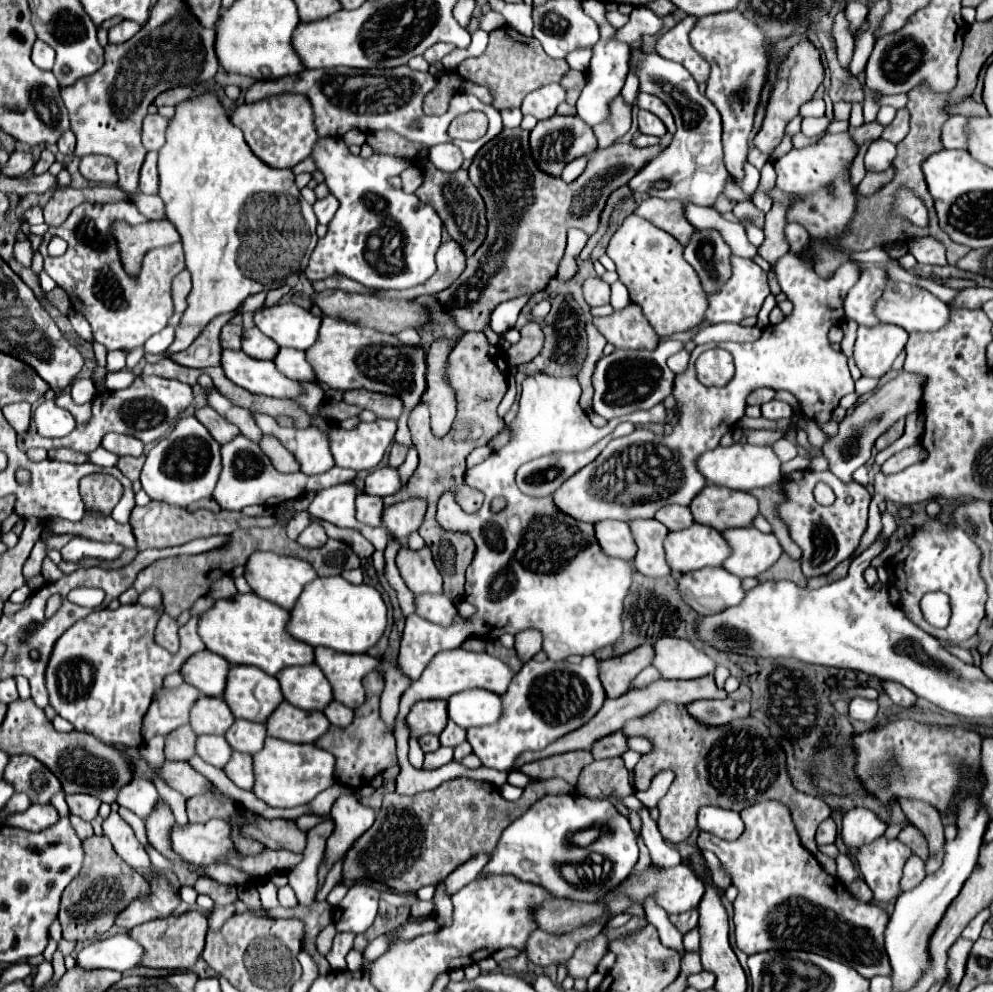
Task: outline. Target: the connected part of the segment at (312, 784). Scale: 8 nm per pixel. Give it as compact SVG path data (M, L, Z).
M267 738L265 748L253 756L257 798L277 808L293 808L311 802L319 792L335 784L333 778L333 754L313 744L293 744L277 738Z

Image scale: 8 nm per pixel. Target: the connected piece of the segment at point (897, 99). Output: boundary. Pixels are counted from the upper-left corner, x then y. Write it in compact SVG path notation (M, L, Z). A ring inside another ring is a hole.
M899 94L899 96L881 96L881 98L877 98L877 102L879 102L879 106L893 106L893 108L905 108L905 104L907 104L907 96L905 94Z

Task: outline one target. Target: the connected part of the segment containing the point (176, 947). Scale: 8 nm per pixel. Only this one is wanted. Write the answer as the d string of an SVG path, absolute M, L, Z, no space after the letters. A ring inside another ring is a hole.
M187 910L179 916L165 916L147 924L135 926L129 934L145 948L143 966L169 968L169 970L191 970L203 952L207 936L207 916L201 910Z

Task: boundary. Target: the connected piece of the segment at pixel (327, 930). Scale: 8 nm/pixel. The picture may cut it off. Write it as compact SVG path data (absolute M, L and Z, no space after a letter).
M333 924L325 926L325 928L319 932L319 936L317 936L317 950L319 950L323 956L331 950L331 944L333 944L335 934L337 934L337 930L335 930Z

